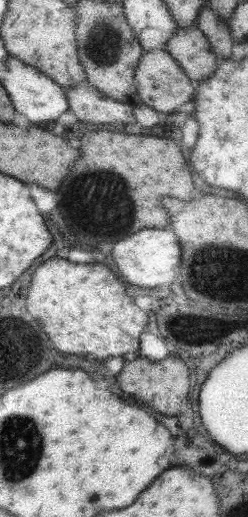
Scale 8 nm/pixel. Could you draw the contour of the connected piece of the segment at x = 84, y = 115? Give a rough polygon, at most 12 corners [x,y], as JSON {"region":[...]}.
{"region":[[86,79],[65,90],[86,125],[134,123],[133,106],[106,97]]}

